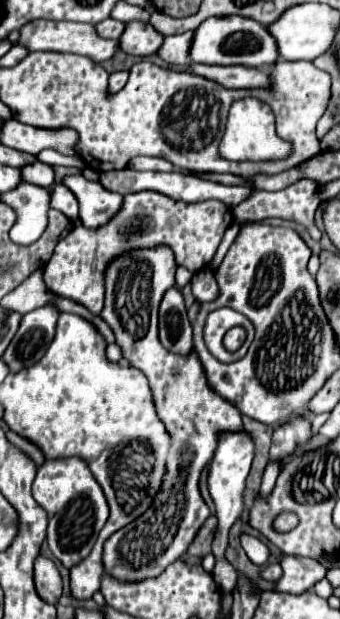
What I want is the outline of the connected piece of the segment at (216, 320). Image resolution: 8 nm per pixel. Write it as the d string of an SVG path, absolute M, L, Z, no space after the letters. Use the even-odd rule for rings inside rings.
M218 308L218 310L210 312L208 318L206 318L206 324L204 324L204 342L206 342L208 350L210 350L210 354L214 358L218 358L220 362L236 362L236 360L240 360L246 354L252 338L254 338L254 326L252 326L252 322L246 320L240 312L236 312L232 308ZM234 326L242 326L248 336L246 336L246 342L240 346L238 352L226 352L224 344L222 344L222 338Z

